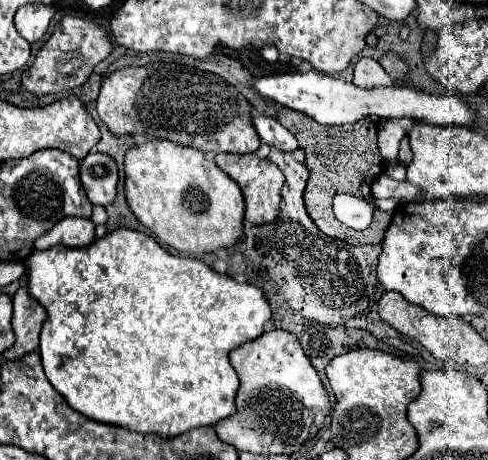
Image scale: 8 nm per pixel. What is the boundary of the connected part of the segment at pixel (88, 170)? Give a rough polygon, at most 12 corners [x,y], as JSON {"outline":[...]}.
{"outline":[[104,153],[80,161],[80,183],[92,205],[116,197],[116,161]]}

